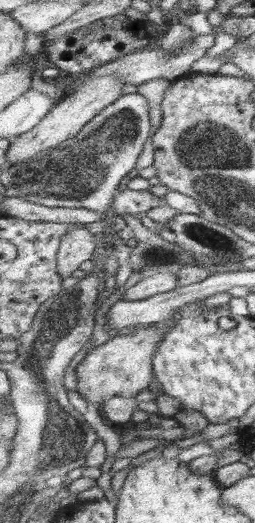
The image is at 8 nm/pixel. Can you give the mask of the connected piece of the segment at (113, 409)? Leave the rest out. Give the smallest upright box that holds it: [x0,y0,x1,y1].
[99,389,156,424]

